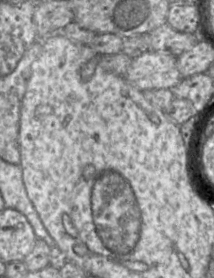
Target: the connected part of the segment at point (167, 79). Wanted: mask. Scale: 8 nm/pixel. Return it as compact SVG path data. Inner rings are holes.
M153 50L133 58L123 77L140 91L172 88L182 80L176 57L168 52Z

